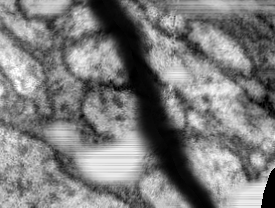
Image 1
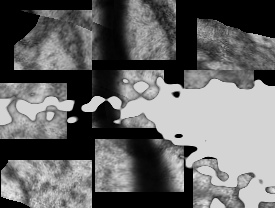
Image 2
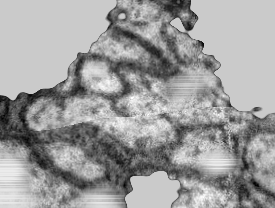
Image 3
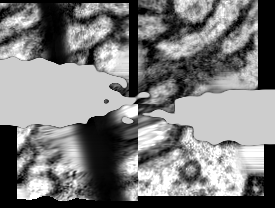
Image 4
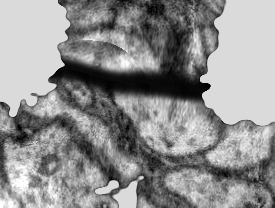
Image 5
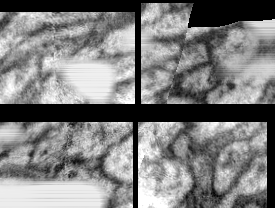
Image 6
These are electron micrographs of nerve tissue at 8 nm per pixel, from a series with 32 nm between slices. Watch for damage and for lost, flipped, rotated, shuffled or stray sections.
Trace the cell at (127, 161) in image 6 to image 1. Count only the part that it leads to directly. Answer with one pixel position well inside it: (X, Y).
(127, 115)

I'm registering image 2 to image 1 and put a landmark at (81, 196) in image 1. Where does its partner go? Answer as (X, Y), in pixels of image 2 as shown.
(112, 152)

